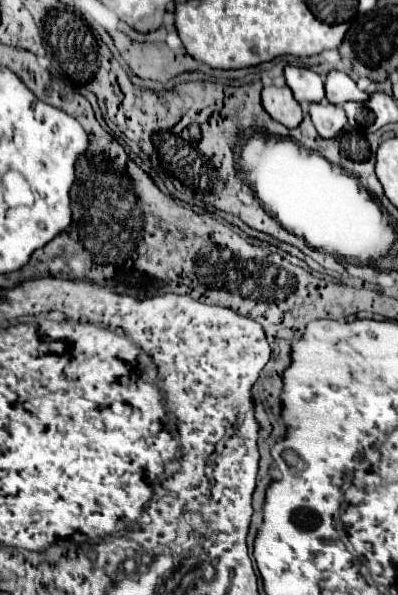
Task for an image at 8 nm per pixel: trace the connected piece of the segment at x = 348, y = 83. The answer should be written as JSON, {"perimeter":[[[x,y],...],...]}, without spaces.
{"perimeter":[[[332,70],[326,76],[326,100],[330,104],[344,104],[348,100],[366,102],[368,94],[362,92],[348,74],[344,74],[340,70]]]}

